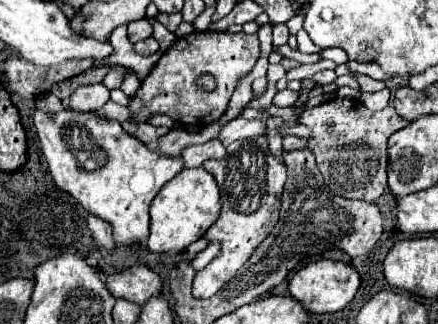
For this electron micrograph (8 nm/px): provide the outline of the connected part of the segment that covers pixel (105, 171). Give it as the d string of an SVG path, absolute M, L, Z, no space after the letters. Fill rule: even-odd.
M36 110L34 126L56 186L76 198L90 214L110 222L118 246L132 246L146 240L150 202L158 190L184 168L182 156L152 152L138 138L126 134L120 122L106 120L92 112L62 110L48 114Z

